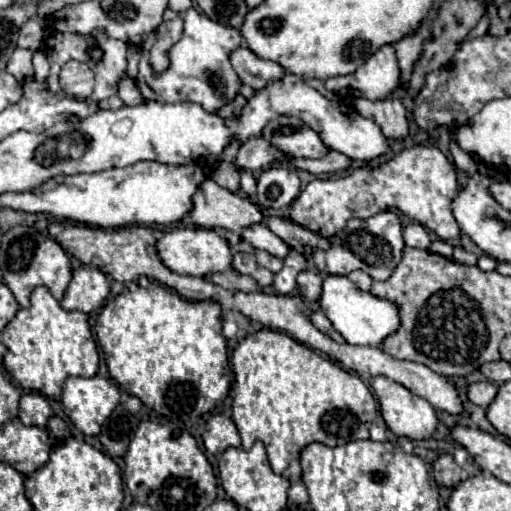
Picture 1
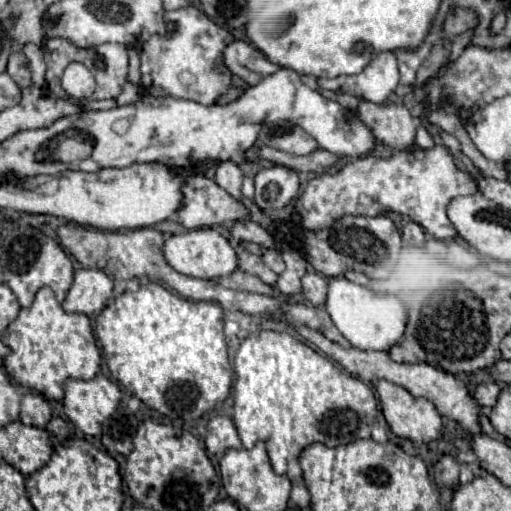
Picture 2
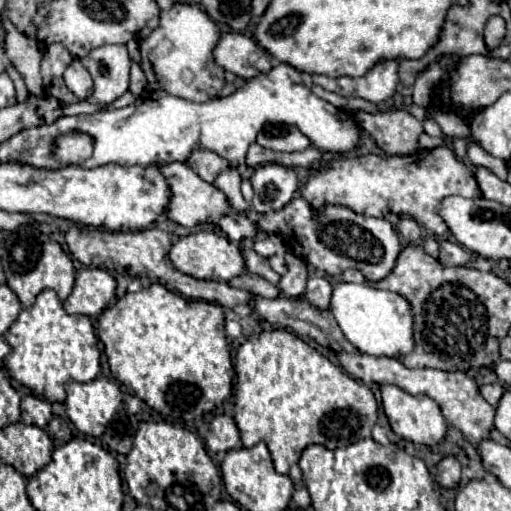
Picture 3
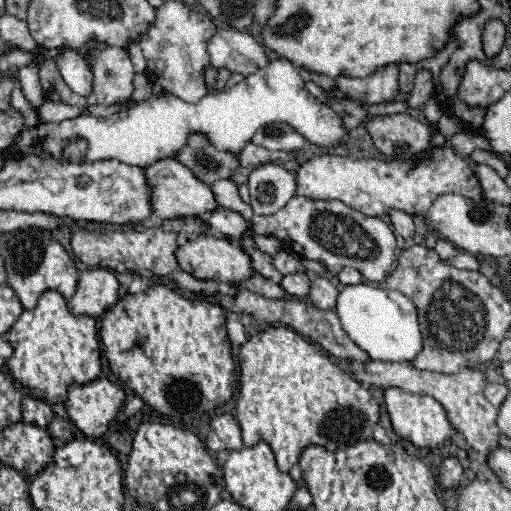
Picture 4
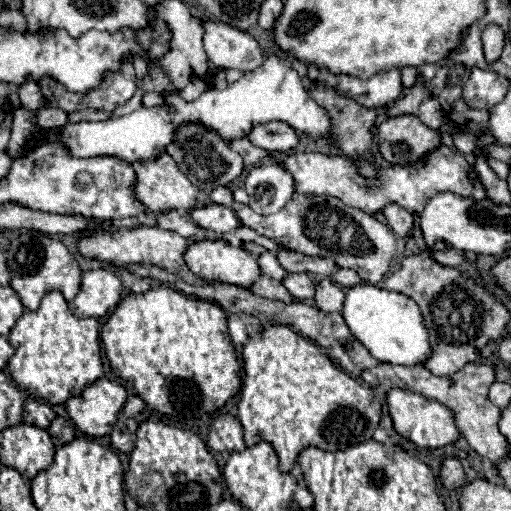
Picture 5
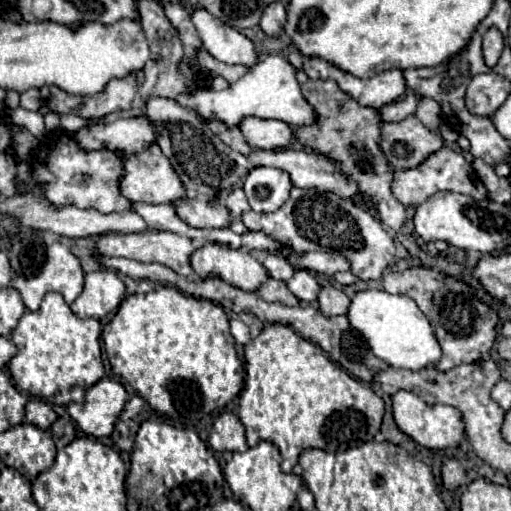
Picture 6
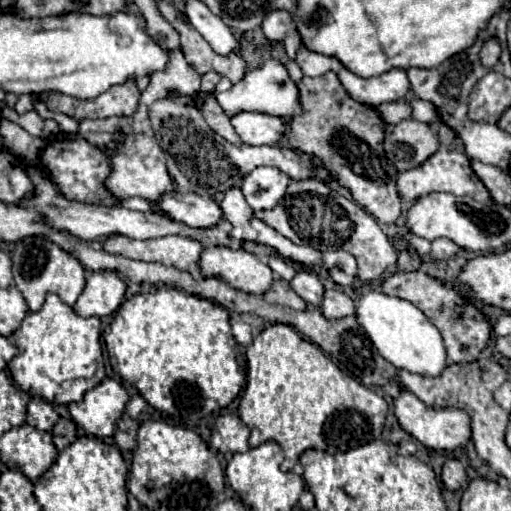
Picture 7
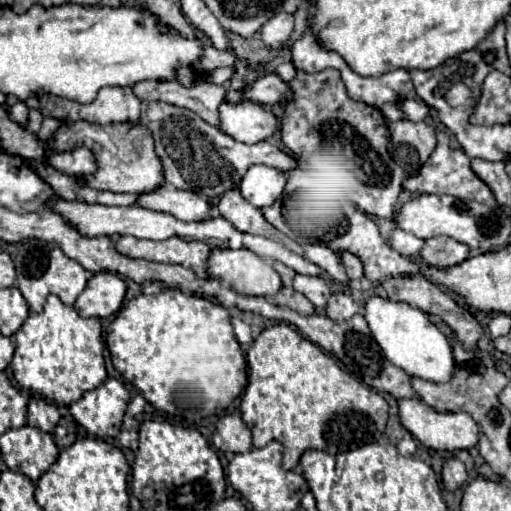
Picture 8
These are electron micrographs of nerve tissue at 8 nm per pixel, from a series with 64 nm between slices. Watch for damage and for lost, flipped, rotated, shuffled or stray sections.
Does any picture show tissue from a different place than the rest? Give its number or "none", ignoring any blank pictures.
none

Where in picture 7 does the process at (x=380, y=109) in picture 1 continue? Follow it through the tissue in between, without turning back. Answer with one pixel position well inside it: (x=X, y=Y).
(x=409, y=143)

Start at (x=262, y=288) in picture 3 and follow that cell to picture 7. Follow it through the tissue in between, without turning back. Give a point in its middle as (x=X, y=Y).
(x=282, y=294)

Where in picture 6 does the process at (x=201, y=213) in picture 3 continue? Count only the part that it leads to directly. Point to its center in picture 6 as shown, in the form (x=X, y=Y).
(x=150, y=178)

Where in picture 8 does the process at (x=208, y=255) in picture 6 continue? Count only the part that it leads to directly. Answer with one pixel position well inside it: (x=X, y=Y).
(x=243, y=271)

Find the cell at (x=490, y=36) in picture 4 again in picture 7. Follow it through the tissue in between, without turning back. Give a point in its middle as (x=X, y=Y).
(x=491, y=52)

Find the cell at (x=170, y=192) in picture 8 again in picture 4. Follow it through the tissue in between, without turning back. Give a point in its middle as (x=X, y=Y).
(x=223, y=221)

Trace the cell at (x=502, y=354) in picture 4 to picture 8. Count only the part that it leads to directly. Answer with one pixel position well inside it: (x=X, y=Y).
(x=510, y=345)

